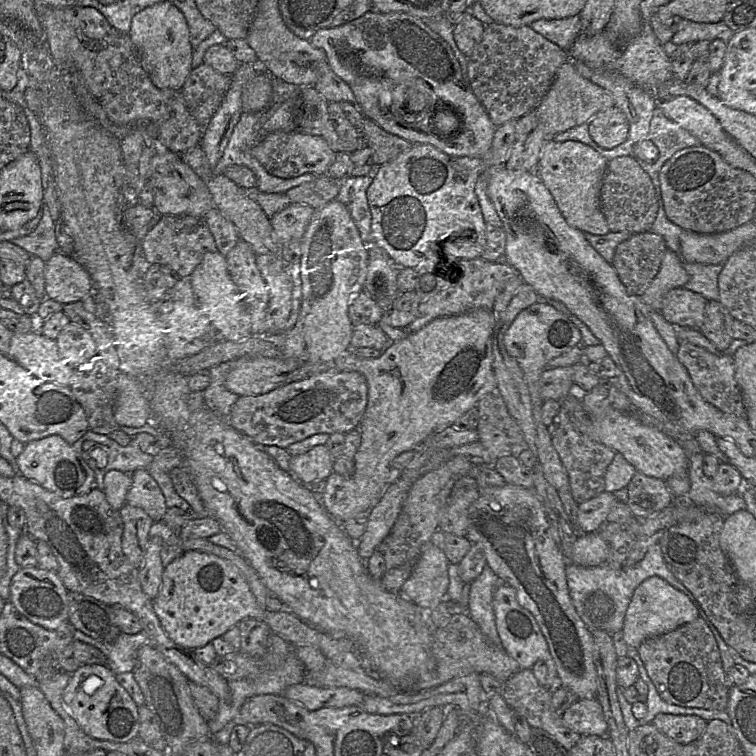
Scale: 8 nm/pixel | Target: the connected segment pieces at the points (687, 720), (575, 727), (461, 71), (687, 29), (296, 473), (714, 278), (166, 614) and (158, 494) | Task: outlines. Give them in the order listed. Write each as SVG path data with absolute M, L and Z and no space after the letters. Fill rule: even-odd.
M658 714L652 723L675 742L689 744L703 734L708 722L696 715Z
M597 699L577 700L565 710L561 718L567 728L581 736L607 736L608 723Z
M371 11L344 25L318 30L309 41L313 47L325 53L332 72L350 86L354 94L354 103L365 118L373 120L386 132L411 144L430 144L451 157L481 158L491 148L497 127L471 89L467 72L468 58L455 43L454 27L444 14L419 18L402 12ZM394 88L403 88L403 101L408 103L407 110L420 112L425 108L428 111L427 115L422 120L405 124L403 115L396 116L390 110Z
M682 20L674 33L671 43L676 47L701 41L711 43L721 40L727 44L733 37L734 32L728 28L724 22L715 24L698 24Z
M325 444L316 445L307 452L290 458L292 477L304 484L326 480L334 472L334 461L335 458Z
M684 263L689 279L683 288L702 295L707 301L719 301L718 275L722 265Z
M186 551L164 567L157 596L152 600L153 609L169 638L190 650L211 643L239 622L253 618L264 620L264 609L257 602L241 571L231 562L201 551Z
M146 469L135 470L131 478L127 503L143 509L154 522L162 520L168 508L158 483Z

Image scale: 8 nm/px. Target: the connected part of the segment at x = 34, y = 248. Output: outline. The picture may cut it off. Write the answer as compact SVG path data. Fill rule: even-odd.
M43 205L43 215L37 227L30 234L15 238L10 242L27 251L31 257L38 257L46 263L57 251L55 237L55 221L47 207Z

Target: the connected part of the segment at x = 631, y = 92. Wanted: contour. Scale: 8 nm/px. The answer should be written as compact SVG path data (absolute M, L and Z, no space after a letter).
M611 70L594 71L594 73L590 75L590 78L587 79L589 79L595 85L606 90L613 98L614 106L620 109L627 117L629 123L629 133L627 140L613 149L601 148L590 137L588 132L588 124L584 124L555 135L552 141L556 143L564 143L568 141L582 143L593 148L608 160L618 156L632 156L633 146L636 143L643 140L652 141L659 150L658 158L653 162L638 162L641 168L651 177L656 192L659 195L660 189L658 174L663 163L670 159L677 151L700 144L698 139L690 134L687 130L683 129L676 122L657 112L653 97L646 90L631 82L621 73Z

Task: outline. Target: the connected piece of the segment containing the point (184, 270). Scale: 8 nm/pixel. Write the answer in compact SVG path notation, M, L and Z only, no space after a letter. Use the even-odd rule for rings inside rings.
M192 215L160 216L160 219L155 222L145 235L142 247L145 259L149 265L168 267L175 271L179 278L191 276L206 254L217 252L214 237L205 220Z

